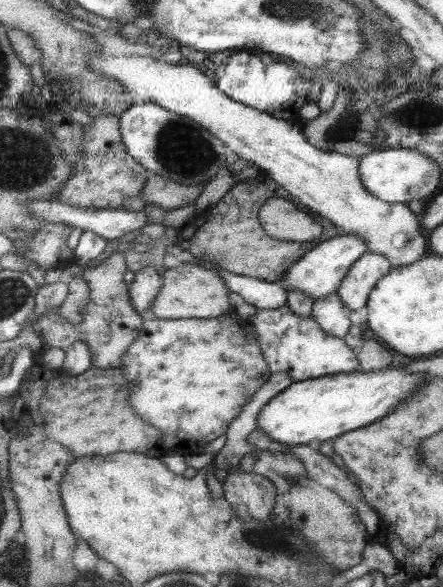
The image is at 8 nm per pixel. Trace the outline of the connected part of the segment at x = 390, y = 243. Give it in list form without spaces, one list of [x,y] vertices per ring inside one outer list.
[[[107,51],[90,53],[88,62],[94,72],[105,74],[123,86],[129,105],[153,102],[202,125],[239,158],[251,160],[263,169],[294,202],[311,214],[328,219],[341,233],[359,236],[366,252],[383,256],[391,267],[409,266],[427,254],[425,239],[419,233],[419,217],[403,202],[388,204],[367,192],[358,174],[359,157],[315,148],[303,136],[301,123],[277,119],[237,103],[219,91],[197,65],[163,65],[149,57],[113,57]]]

